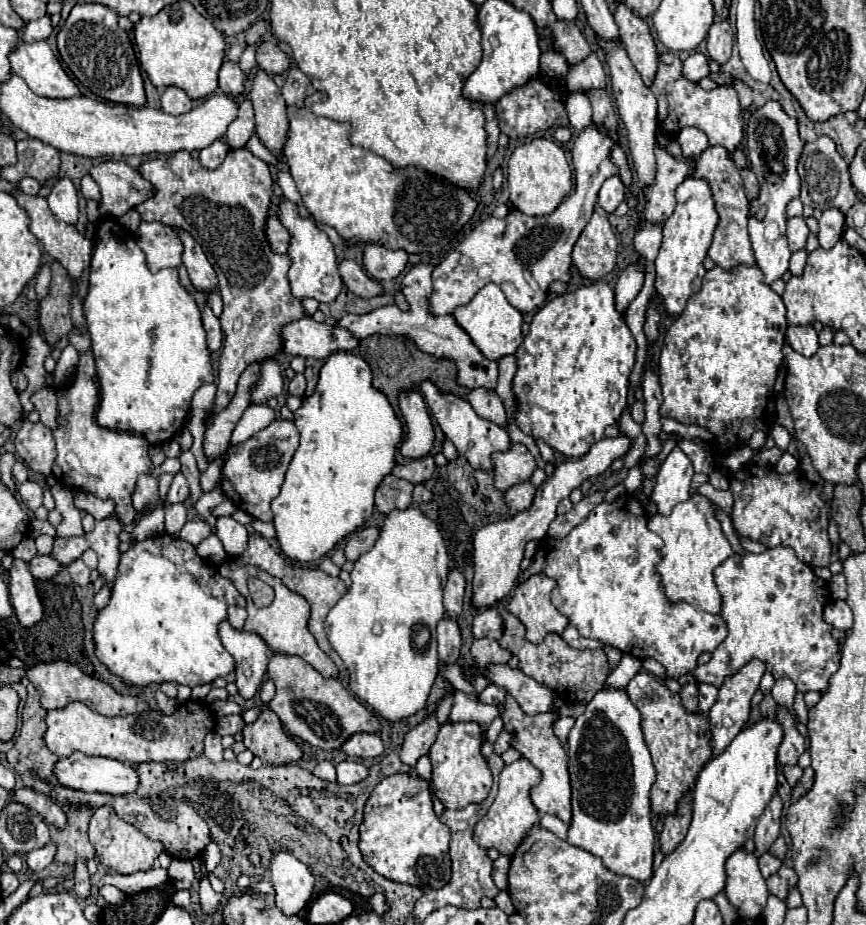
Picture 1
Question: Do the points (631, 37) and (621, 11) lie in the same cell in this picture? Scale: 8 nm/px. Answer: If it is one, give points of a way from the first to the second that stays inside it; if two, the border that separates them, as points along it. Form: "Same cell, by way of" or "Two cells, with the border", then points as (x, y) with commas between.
Same cell, by way of (626, 26)

